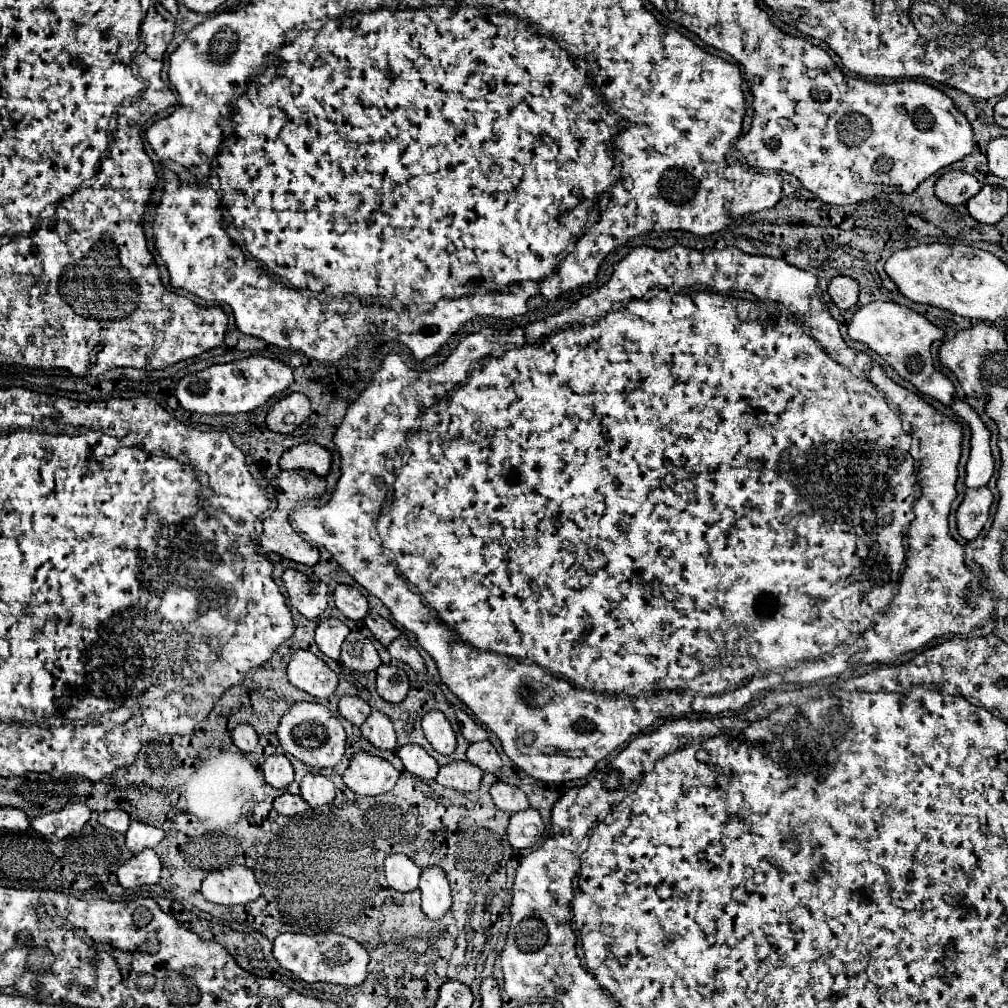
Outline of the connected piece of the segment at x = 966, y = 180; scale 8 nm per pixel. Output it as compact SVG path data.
M948 171L936 181L936 197L946 205L964 205L980 191L980 183L966 171Z

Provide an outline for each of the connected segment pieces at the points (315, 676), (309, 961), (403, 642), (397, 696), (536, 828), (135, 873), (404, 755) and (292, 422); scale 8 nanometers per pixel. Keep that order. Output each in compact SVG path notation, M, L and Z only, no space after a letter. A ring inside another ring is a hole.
M298 651L288 665L288 681L312 697L326 699L338 687L338 675L314 653Z
M282 933L274 939L272 947L274 959L280 967L292 971L306 983L336 983L336 985L360 985L366 979L368 953L364 947L344 935L302 935L302 933Z
M400 635L396 641L392 641L392 645L388 647L388 653L390 653L394 659L398 659L398 661L410 665L414 671L426 671L424 659L422 659L420 653L416 651L416 647L412 647L412 645L408 643L406 635Z
M380 665L378 677L376 677L376 689L384 701L390 701L390 703L404 701L410 689L406 671L394 665Z
M526 809L510 817L508 823L508 841L514 849L532 847L544 833L544 823L536 809Z
M150 849L134 855L118 869L118 883L124 889L136 889L142 885L158 885L160 883L162 863L158 855Z
M404 745L396 753L404 765L404 769L420 779L434 779L438 773L438 763L428 755L428 751L420 745Z
M302 393L282 397L268 411L268 429L274 433L292 433L310 417L310 401Z

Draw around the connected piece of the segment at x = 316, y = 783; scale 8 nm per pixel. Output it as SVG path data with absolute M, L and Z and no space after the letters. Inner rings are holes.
M308 773L300 781L300 797L310 805L310 807L322 807L332 803L334 799L334 785L328 777L324 775L314 775Z

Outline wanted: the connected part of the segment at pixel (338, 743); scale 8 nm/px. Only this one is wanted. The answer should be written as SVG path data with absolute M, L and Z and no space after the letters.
M294 703L280 721L278 739L288 755L312 769L336 767L342 761L346 749L346 733L338 715L320 703Z

